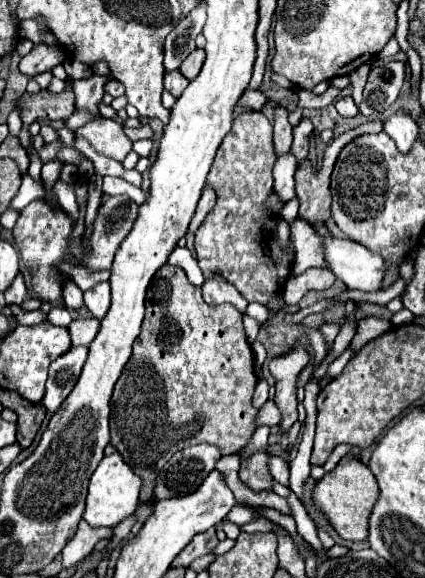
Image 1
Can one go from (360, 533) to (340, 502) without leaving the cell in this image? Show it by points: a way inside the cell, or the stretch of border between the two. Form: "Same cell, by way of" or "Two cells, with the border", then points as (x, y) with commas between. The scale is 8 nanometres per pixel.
Same cell, by way of (349, 517)

